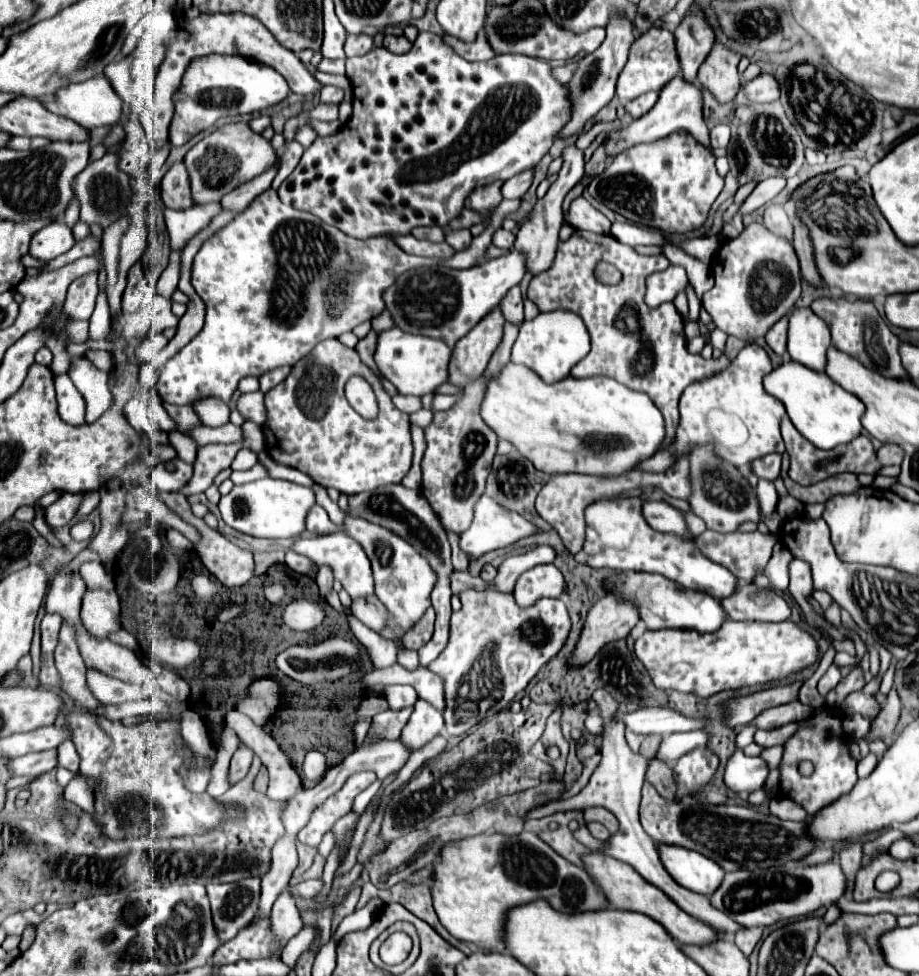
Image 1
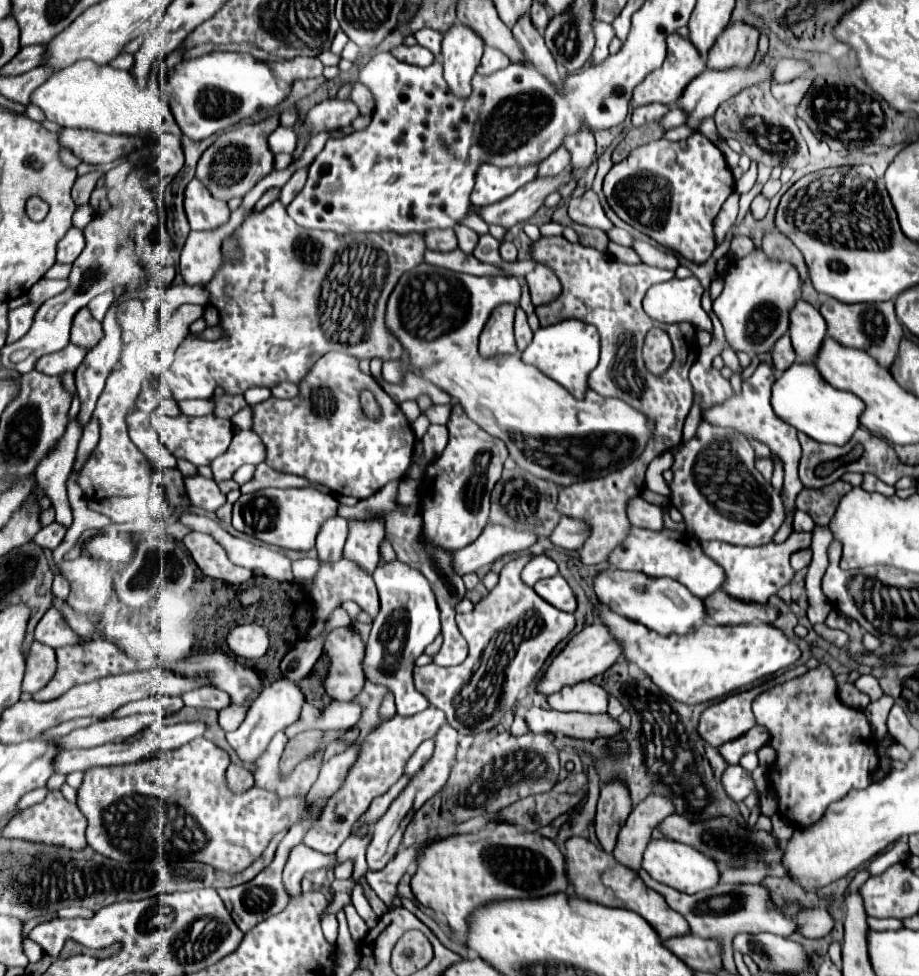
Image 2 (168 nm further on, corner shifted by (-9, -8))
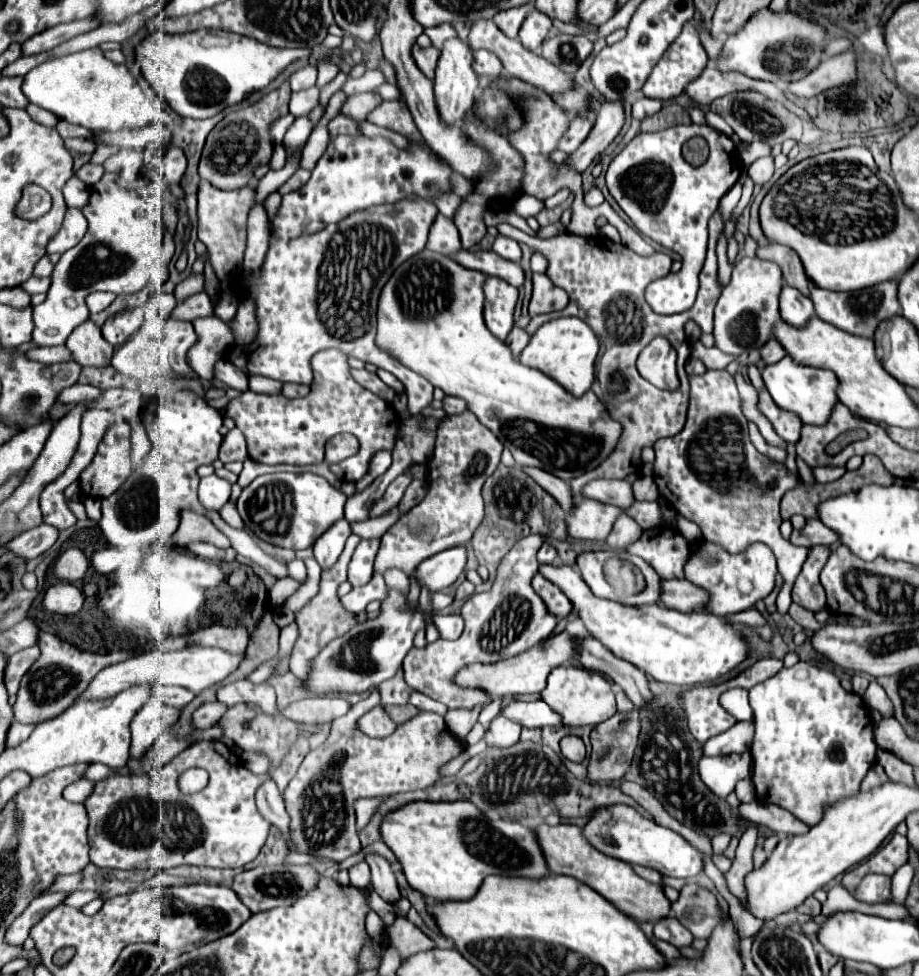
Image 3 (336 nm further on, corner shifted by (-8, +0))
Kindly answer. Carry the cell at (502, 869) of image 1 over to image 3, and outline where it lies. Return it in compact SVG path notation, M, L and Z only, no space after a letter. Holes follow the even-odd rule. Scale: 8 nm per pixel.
M469 801L409 803L387 815L381 835L397 855L409 885L435 903L471 899L489 875L527 879L549 875L535 829L515 819L489 819Z

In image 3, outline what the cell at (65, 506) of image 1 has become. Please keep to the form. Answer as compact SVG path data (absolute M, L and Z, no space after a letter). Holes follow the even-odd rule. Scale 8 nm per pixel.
M41 523L39 527L29 529L29 531L17 535L13 541L9 541L7 549L17 553L19 557L35 559L41 553L45 553L47 549L51 549L53 543L57 541L57 537L59 537L59 529L57 527Z

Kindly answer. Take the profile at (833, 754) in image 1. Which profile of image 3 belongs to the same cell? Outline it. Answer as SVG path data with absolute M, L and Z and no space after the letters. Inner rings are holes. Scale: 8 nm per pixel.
M799 661L793 667L781 669L781 673L769 681L751 687L749 703L755 721L755 739L751 747L753 785L761 803L775 803L791 811L805 825L813 827L817 821L821 821L821 805L825 805L825 801L839 801L841 797L859 793L861 779L875 763L875 723L863 699L857 693L845 691L835 673Z

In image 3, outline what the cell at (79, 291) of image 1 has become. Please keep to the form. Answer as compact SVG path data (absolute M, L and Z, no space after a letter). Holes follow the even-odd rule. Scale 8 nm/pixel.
M87 319L73 329L65 343L81 367L105 367L113 357L113 347L103 339L101 327Z

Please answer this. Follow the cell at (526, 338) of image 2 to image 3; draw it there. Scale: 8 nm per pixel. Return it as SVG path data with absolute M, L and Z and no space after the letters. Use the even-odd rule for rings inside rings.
M513 327L505 343L507 343L509 349L513 351L513 355L519 357L519 353L525 349L525 345L529 343L529 339L531 339L531 337L529 337L529 333L527 333L525 329L521 329L521 327Z

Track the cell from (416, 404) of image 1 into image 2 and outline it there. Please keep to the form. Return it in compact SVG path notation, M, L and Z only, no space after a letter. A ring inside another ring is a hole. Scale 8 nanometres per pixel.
M432 405L426 415L432 423L448 423L450 419L450 411L452 411L452 405Z

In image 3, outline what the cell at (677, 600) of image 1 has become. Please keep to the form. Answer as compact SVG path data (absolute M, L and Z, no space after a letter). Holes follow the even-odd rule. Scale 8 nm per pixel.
M591 551L591 553L581 553L577 557L577 567L585 579L585 583L591 587L591 591L597 597L605 599L615 599L625 605L633 607L643 607L643 605L653 605L661 601L661 577L657 571L645 563L641 557L629 555L627 551Z

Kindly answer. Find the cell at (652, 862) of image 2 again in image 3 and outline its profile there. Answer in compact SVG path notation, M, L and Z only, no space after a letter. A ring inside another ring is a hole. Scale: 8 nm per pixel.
M615 805L609 809L599 809L593 813L591 821L585 825L585 837L589 843L609 857L617 857L629 865L643 865L659 871L667 877L689 879L703 871L703 853L697 851L679 833L657 825L653 819L639 815L633 807Z

